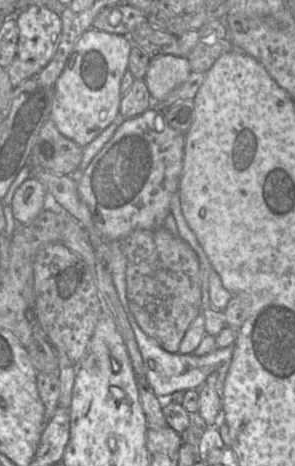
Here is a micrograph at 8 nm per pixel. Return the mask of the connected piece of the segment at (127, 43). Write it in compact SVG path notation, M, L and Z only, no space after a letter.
M89 29L74 45L58 77L52 100L50 119L57 130L80 147L87 146L119 115L120 84L128 70L132 42L128 36Z

